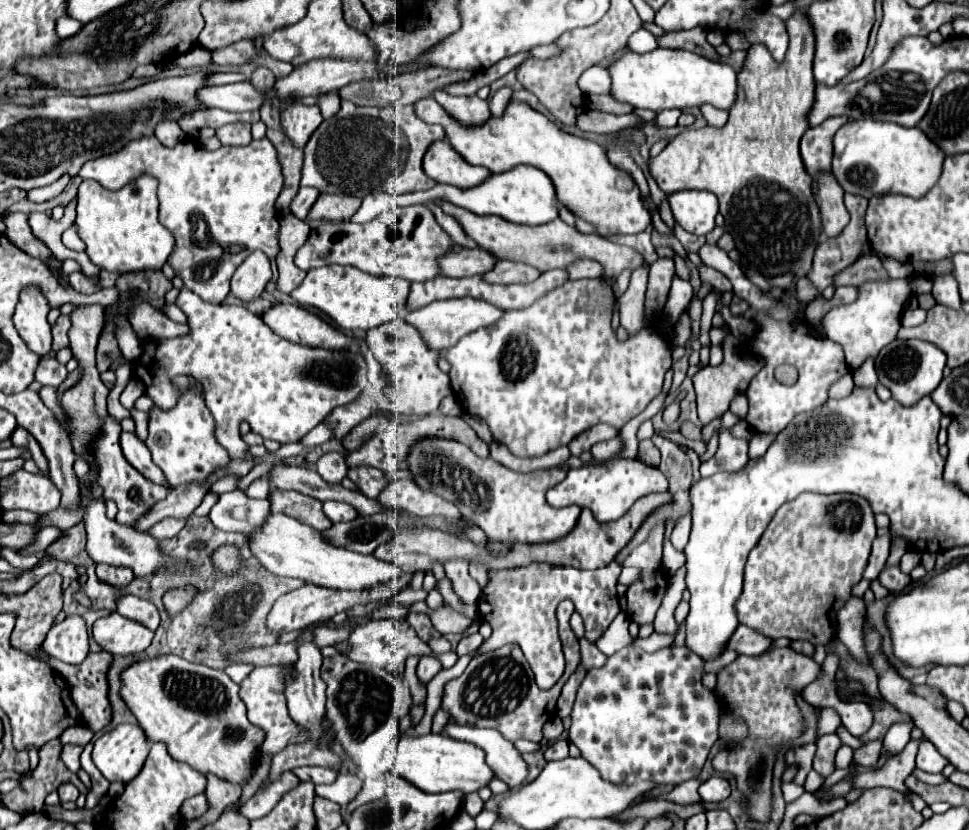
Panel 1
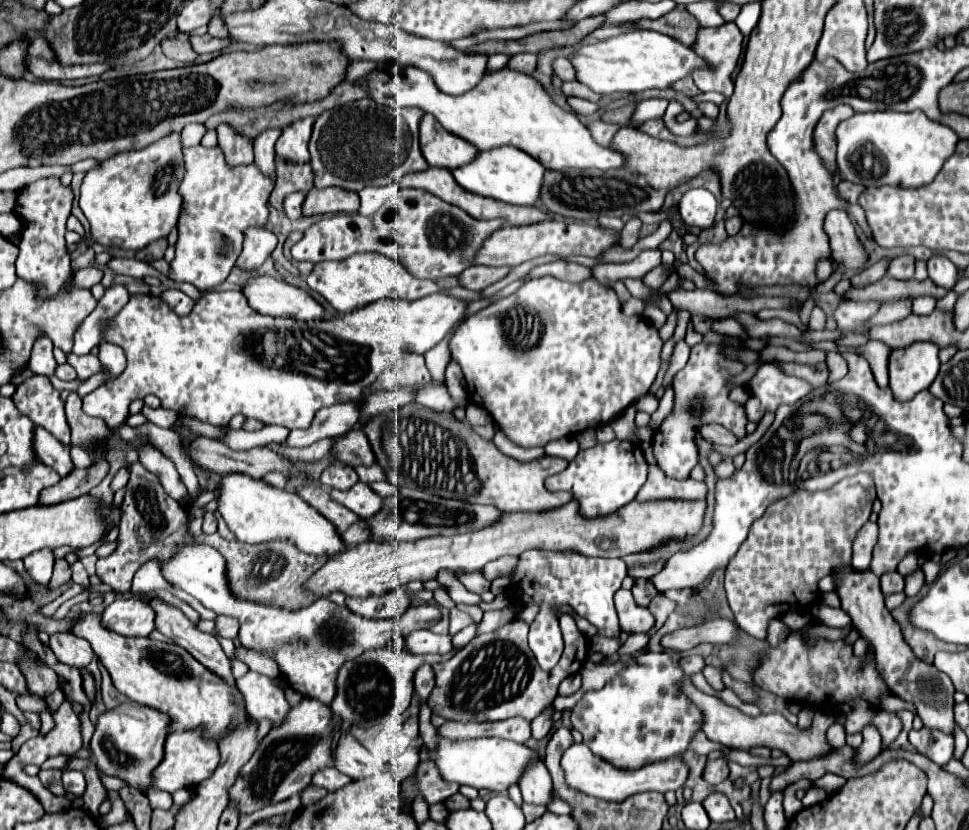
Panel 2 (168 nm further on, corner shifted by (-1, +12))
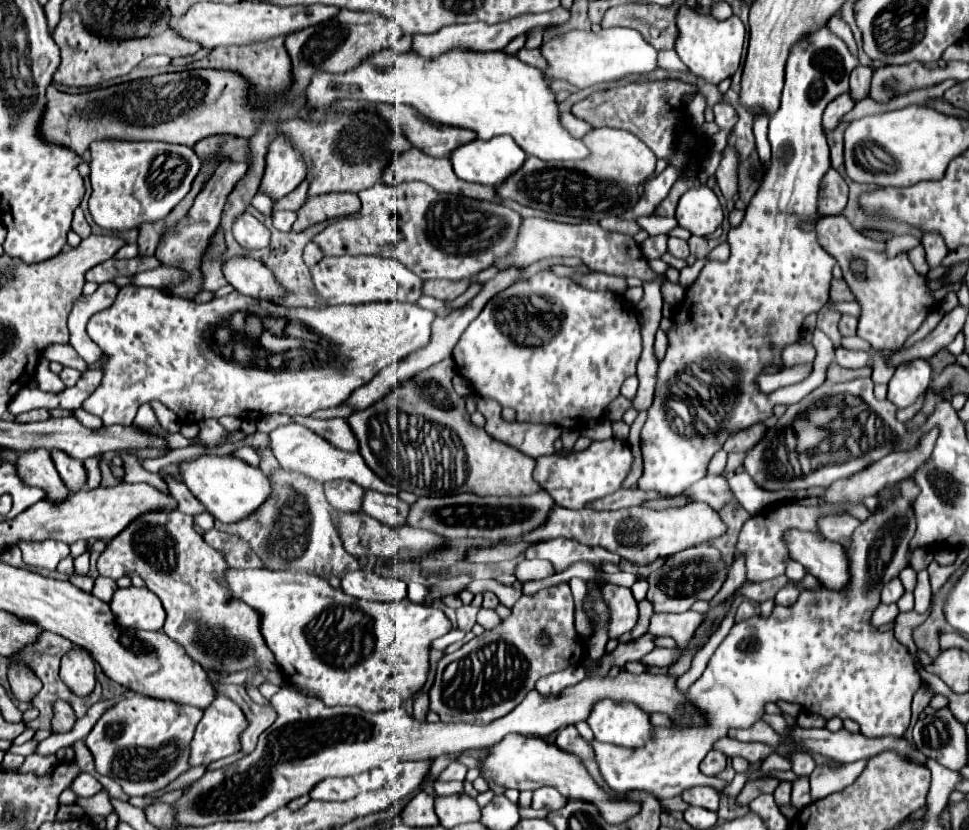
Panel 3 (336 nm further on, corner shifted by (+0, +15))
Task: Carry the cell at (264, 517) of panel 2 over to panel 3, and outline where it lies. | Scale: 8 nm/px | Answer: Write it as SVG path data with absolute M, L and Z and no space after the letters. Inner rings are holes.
M205 453L201 457L181 461L179 475L189 491L207 507L207 511L223 523L235 523L245 519L271 495L269 479L263 475L261 469L255 469L245 461L229 455Z

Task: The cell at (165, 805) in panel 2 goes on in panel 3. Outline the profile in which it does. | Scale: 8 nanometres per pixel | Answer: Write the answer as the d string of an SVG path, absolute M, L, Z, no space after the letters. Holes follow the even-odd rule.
M135 693L101 715L87 735L85 745L95 759L97 773L119 783L129 797L147 795L167 787L189 769L189 745L201 717L203 711L199 707Z

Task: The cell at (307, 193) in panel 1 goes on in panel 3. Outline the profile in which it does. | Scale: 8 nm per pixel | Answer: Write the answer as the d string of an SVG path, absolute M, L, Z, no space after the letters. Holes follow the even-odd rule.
M273 211L273 227L279 231L291 231L295 223L293 211Z

